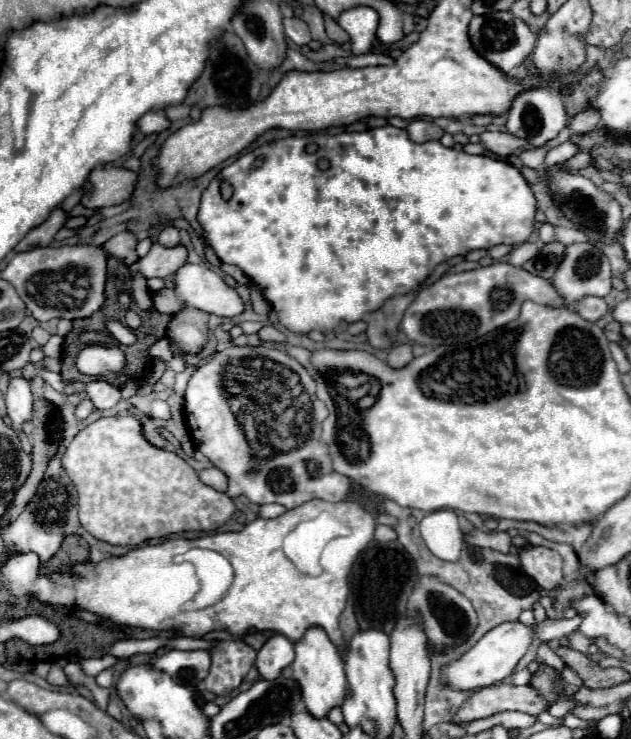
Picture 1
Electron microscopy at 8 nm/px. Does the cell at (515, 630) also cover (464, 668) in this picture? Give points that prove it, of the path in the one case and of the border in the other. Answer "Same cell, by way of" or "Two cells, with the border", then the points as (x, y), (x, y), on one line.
Same cell, by way of (494, 648)

